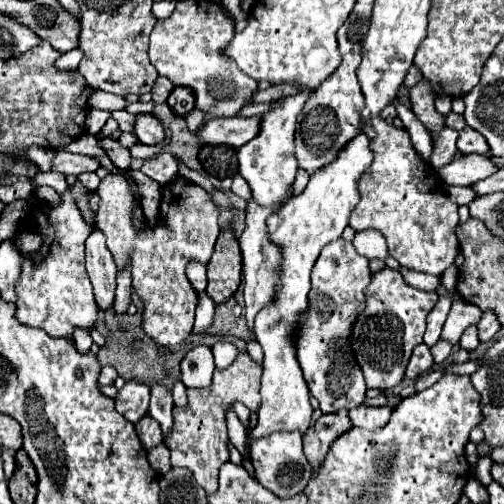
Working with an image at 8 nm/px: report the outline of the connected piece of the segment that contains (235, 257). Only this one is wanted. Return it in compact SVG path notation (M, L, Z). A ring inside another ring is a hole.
M224 228L218 236L218 242L214 246L214 254L208 268L208 296L220 304L226 302L240 286L240 270L242 270L242 254L238 248L238 240L234 236L232 228Z

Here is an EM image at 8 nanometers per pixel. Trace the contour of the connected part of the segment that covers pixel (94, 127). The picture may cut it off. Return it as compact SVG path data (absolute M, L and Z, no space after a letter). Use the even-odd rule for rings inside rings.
M89 109L86 115L86 130L90 134L98 134L106 121L109 119L110 113L107 111Z

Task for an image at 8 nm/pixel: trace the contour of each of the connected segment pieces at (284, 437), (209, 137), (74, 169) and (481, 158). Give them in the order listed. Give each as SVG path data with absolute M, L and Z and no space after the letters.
M298 430L272 432L270 436L256 440L250 446L250 458L254 466L254 476L258 478L258 482L270 492L278 494L280 498L292 498L294 494L300 494L312 476L312 466L302 452L302 434L298 434Z
M236 116L236 118L208 120L200 128L198 138L204 144L226 144L226 146L240 148L246 142L250 142L254 134L258 134L258 122L262 122L262 116L252 116L252 118Z
M56 152L54 166L52 170L62 172L66 176L82 174L82 172L96 172L100 168L100 160L90 158L90 156L80 156L80 154L70 154L70 152Z
M464 154L462 158L440 168L438 174L446 186L472 186L474 182L492 176L500 166L492 162L492 154Z

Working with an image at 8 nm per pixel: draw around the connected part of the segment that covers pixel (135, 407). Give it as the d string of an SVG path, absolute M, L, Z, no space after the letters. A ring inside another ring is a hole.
M128 380L116 396L116 410L130 422L138 422L148 412L150 388L142 382Z

